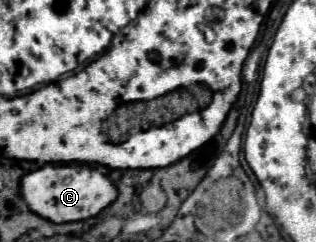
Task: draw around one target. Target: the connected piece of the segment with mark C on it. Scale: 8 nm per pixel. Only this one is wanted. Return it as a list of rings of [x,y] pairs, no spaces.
[[[47,164],[35,172],[29,172],[19,180],[19,192],[23,202],[35,214],[55,224],[77,222],[97,216],[117,198],[117,188],[103,172],[81,164]]]

